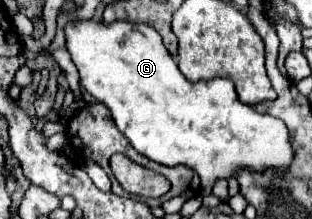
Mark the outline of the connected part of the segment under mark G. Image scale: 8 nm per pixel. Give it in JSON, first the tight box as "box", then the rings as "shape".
{"box":[66,20,294,195],"shape":[[[80,20],[68,24],[66,50],[70,52],[78,72],[80,84],[98,102],[106,104],[118,130],[130,140],[130,144],[150,160],[164,166],[190,166],[201,180],[202,195],[209,195],[218,180],[236,178],[242,168],[250,172],[264,172],[266,168],[286,168],[294,158],[294,146],[286,124],[274,116],[260,114],[252,106],[238,100],[234,82],[226,78],[214,78],[210,82],[190,82],[176,66],[174,58],[162,44],[160,34],[148,24],[132,24],[118,20],[112,24]]]}

